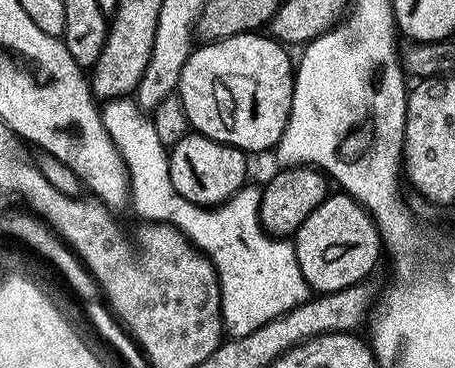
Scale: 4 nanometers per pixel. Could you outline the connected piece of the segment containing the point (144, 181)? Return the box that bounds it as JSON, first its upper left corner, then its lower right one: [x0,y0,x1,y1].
[101,97,309,338]

